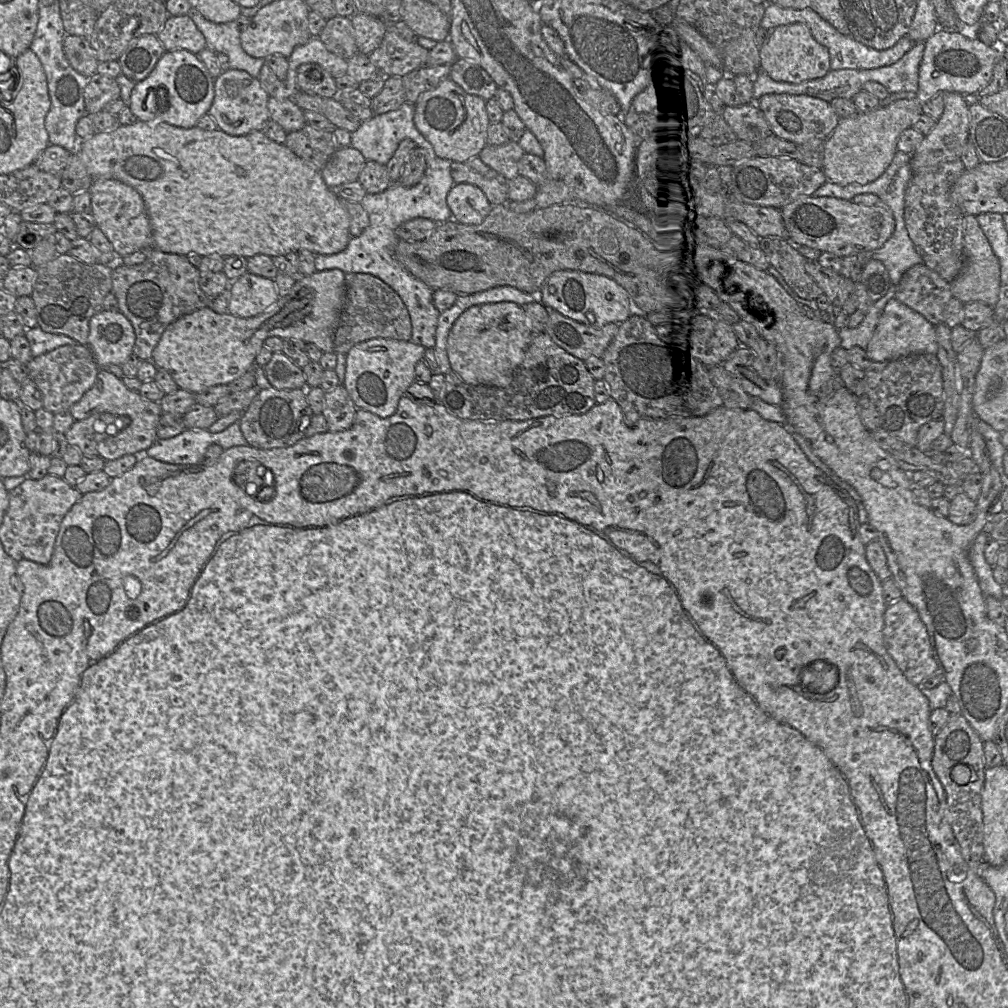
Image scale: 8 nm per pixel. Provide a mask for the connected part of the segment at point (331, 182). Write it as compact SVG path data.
M351 146L337 149L322 168L322 178L329 188L354 182L358 179L366 161L363 155Z

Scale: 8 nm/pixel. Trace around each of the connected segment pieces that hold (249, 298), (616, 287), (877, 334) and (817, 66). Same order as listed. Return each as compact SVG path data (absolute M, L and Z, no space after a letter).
M249 272L232 281L229 289L229 313L236 317L258 316L272 308L280 298L274 279Z
M574 270L552 273L540 288L541 302L547 309L554 309L563 316L585 325L601 328L608 323L622 323L635 311L627 291L613 279L599 274Z
M894 297L886 304L865 351L872 362L890 361L912 354L937 355L935 326Z
M802 23L781 25L770 31L767 42L759 49L760 69L778 82L801 83L825 76L830 70L828 49L819 44Z

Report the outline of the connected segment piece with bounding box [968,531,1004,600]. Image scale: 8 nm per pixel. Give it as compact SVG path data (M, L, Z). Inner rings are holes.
M980 532L970 546L968 556L982 593L985 596L993 596L1001 600L1004 597L1002 586L994 579L993 566L987 563L984 555L985 546L989 538L987 532Z

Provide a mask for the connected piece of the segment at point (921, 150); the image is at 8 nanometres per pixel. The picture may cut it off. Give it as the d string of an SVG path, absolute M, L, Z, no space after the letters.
M944 92L944 111L932 131L911 153L910 166L912 174L922 168L935 166L939 163L960 159L965 145L969 141L970 112L969 105L962 94Z

